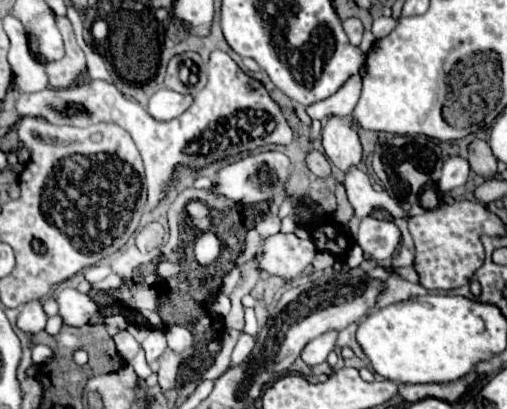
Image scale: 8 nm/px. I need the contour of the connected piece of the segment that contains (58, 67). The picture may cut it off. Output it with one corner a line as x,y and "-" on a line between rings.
55,16
59,30
63,32
63,40
65,40
65,58
63,60
41,60
41,64
47,70
49,76
49,86
51,88
69,88
77,82
77,74
85,72
85,54
79,48
75,34
73,34
73,26
69,22
67,16

